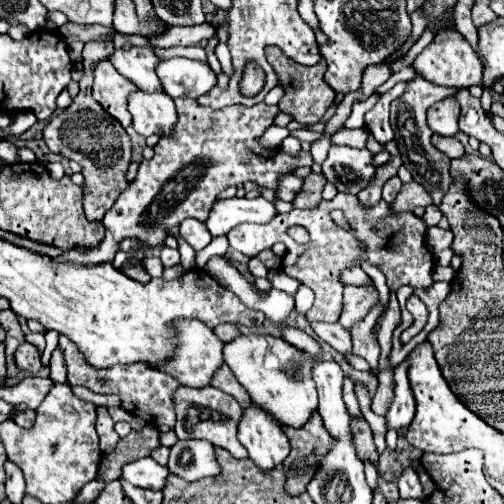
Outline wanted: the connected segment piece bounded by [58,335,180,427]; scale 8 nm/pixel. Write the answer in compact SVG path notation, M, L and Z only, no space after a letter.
M60 335L58 345L64 351L64 361L68 367L68 383L70 385L82 385L82 387L88 387L90 391L102 393L102 395L116 395L120 399L122 409L126 409L132 415L142 417L152 427L162 427L162 425L174 427L174 421L176 421L174 393L180 387L180 383L172 375L166 375L164 371L158 371L158 369L148 367L144 363L96 369L84 359L84 355L78 351L78 347L66 335Z

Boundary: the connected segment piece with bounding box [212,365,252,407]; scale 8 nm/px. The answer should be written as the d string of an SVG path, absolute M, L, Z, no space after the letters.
M226 365L226 367L220 367L220 371L214 375L214 379L212 379L212 385L216 387L216 389L220 389L220 391L224 391L224 393L228 393L228 395L232 395L234 399L238 399L238 403L242 405L242 407L248 407L252 401L250 401L250 395L244 391L244 387L236 381L236 377L232 375L232 371L230 371L230 367Z

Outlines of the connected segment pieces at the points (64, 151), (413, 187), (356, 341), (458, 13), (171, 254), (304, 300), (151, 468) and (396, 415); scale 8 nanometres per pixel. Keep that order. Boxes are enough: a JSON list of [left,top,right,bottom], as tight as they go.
[[44,43,132,221],[392,183,433,213],[350,303,384,367],[454,6,484,65],[160,245,180,267],[296,285,314,315],[122,457,170,491],[386,361,416,429]]

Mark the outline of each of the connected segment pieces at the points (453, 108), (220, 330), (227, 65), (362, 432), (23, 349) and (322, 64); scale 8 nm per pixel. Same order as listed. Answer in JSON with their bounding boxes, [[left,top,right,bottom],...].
[[428,99,460,137],[214,325,242,341],[216,43,233,76],[352,419,378,463],[14,343,40,373],[266,46,336,125]]

